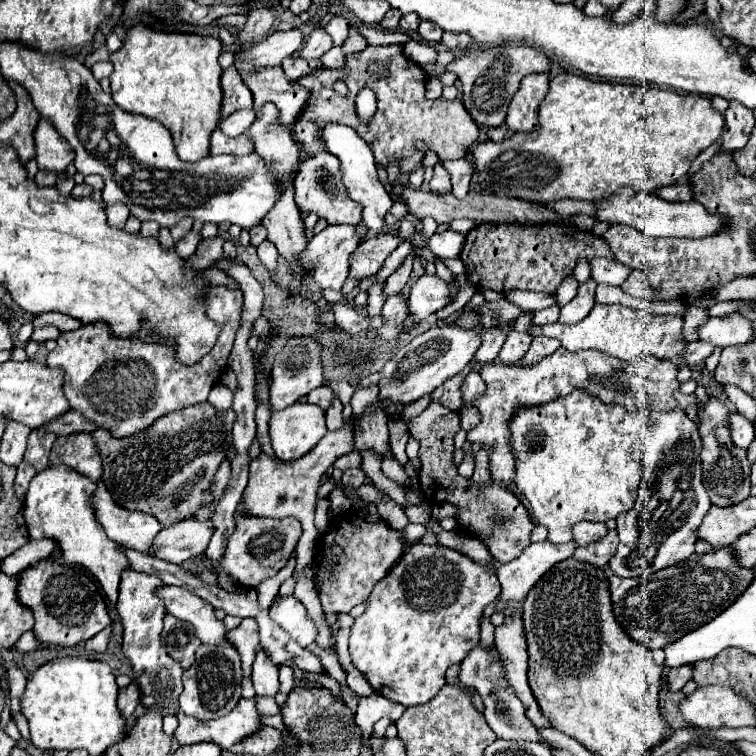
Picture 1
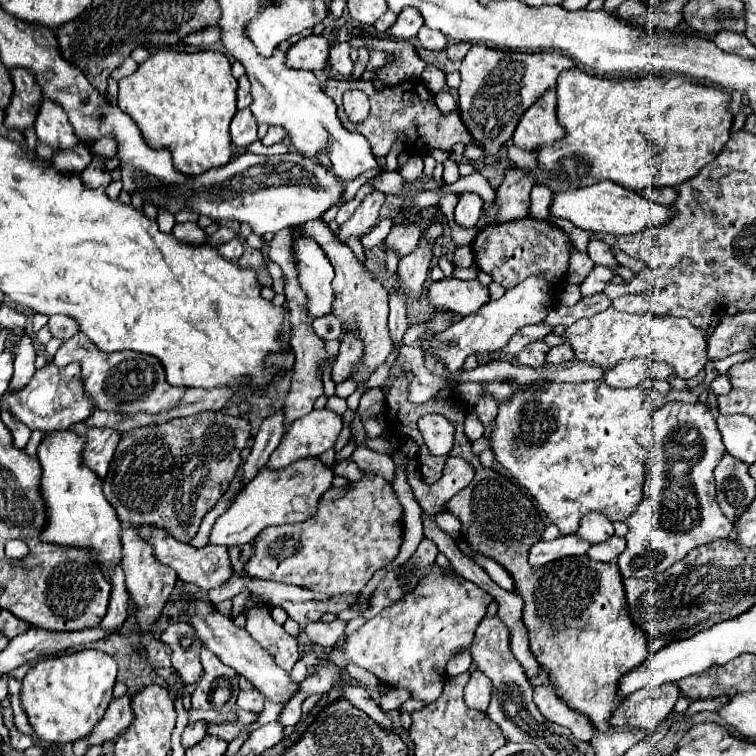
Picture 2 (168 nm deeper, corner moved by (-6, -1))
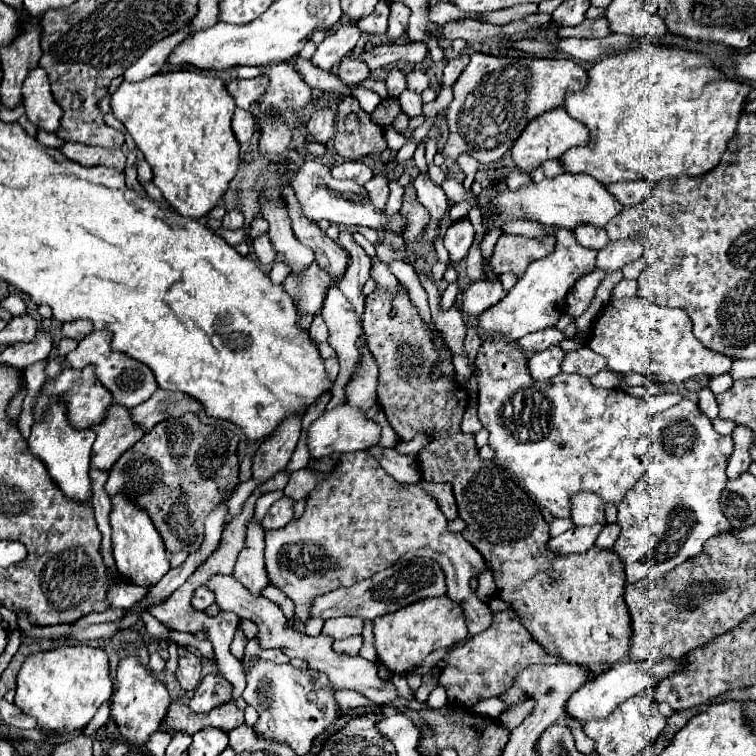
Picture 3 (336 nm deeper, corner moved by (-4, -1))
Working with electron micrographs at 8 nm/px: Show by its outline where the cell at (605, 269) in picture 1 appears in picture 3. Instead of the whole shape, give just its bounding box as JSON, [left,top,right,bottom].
[576,225,608,249]

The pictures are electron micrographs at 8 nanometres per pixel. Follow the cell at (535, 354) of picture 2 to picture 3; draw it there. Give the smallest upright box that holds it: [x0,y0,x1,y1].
[528,345,564,381]

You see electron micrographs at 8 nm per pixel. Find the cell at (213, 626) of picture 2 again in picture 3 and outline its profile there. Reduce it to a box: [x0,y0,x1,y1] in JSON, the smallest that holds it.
[242,657,340,755]

